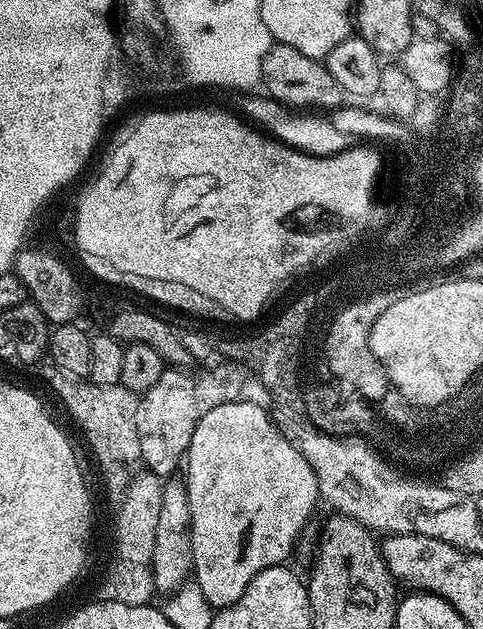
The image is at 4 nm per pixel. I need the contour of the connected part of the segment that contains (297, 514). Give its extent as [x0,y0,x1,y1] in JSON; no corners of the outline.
[186,401,320,608]

